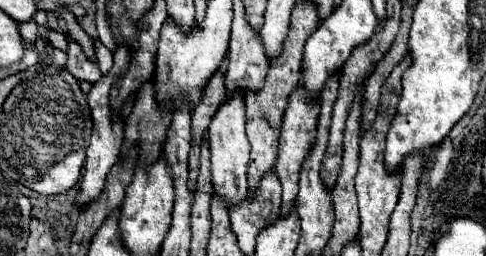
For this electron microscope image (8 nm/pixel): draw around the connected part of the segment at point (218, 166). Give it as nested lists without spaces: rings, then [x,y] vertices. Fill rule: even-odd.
[[[234,95],[234,99],[224,99],[218,111],[214,113],[210,127],[210,153],[212,153],[212,185],[214,191],[224,197],[228,205],[234,205],[236,201],[242,201],[248,193],[246,183],[246,169],[248,169],[248,155],[250,155],[250,143],[246,139],[246,107],[242,95]]]

